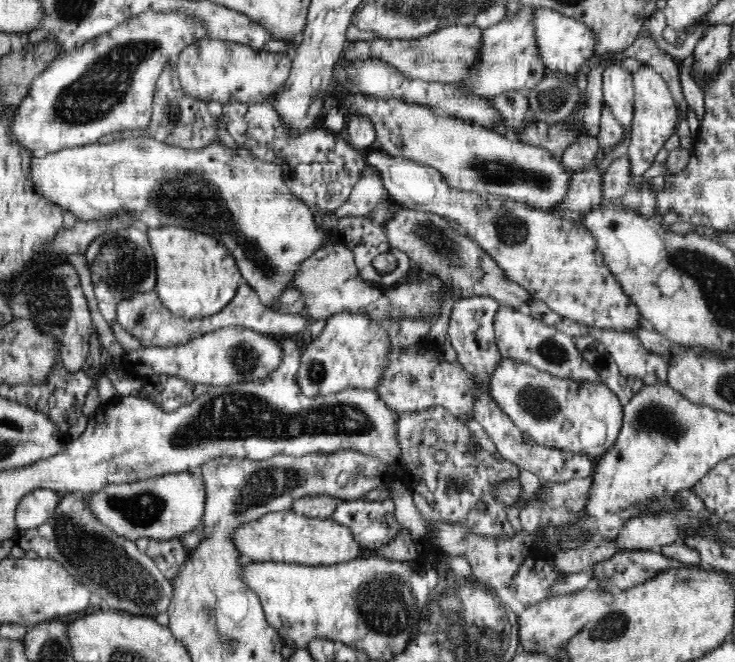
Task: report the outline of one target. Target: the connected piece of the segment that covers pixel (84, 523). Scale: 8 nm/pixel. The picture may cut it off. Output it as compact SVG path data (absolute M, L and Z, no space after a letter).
M58 492L58 497L60 504L45 524L30 530L17 528L12 536L13 544L25 551L34 550L44 560L62 563L70 575L86 585L91 605L86 608L85 613L113 610L155 618L166 612L174 587L158 565L141 552L135 541L118 536L110 528L100 524L84 497L74 492Z

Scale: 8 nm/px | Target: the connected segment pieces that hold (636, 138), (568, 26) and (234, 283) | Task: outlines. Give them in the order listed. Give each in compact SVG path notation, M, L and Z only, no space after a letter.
M649 65L641 66L633 74L634 85L634 110L633 121L631 124L630 145L627 155L630 157L630 173L632 178L639 181L646 170L652 168L656 154L664 148L666 140L676 132L678 120L680 120L680 109L670 93L666 82L660 77L660 74Z
M534 7L534 25L536 25L536 41L538 41L540 57L547 69L546 74L557 71L574 75L592 58L596 35L582 21L564 16L559 11L550 8Z
M158 226L146 231L155 258L155 292L171 315L204 319L232 302L243 278L235 258L218 239L181 226Z

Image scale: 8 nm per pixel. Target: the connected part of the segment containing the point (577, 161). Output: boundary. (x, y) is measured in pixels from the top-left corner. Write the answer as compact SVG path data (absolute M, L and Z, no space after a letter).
M583 133L582 136L576 138L574 144L564 150L560 160L566 168L572 168L572 170L587 169L600 159L602 152L597 137Z

